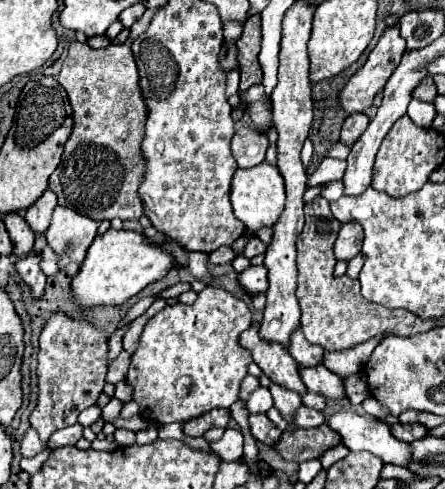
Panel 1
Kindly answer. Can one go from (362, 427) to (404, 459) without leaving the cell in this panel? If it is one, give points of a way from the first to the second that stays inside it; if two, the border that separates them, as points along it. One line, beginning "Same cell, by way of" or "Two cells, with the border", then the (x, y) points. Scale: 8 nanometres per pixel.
Same cell, by way of (384, 438)

